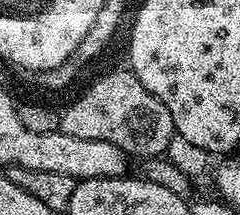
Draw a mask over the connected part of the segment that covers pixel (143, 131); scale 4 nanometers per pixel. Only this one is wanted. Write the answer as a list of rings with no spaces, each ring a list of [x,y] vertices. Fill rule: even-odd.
[[[128,68],[105,73],[78,101],[60,110],[60,132],[75,135],[75,139],[99,139],[115,143],[130,158],[160,157],[168,150],[175,135],[171,111]]]

